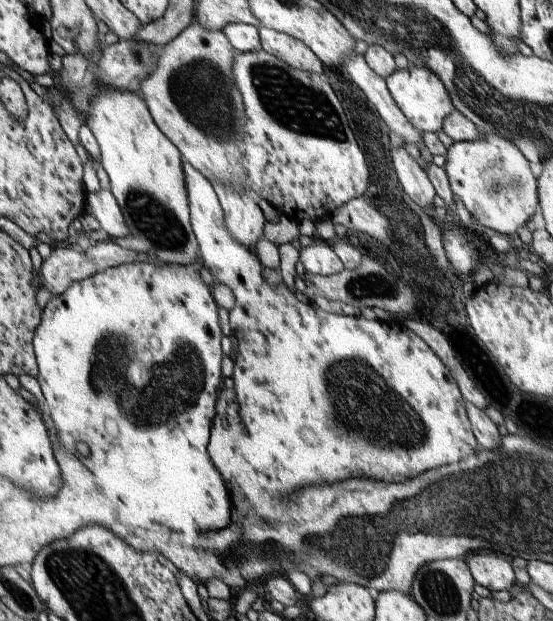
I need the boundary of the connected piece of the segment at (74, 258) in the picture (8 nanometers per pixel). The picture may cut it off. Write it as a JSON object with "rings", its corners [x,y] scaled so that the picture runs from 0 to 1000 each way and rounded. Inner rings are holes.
{"rings":[[[121,393],[96,398],[89,414],[76,420],[71,443],[76,451],[74,465],[89,467],[96,475],[110,475],[121,469],[130,456],[150,452],[177,438],[177,430],[150,406],[132,403]]]}

